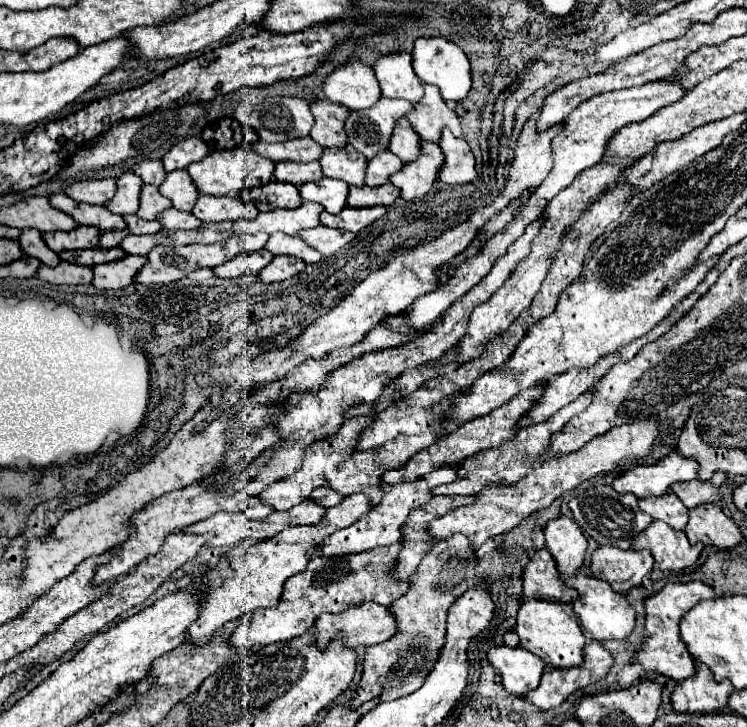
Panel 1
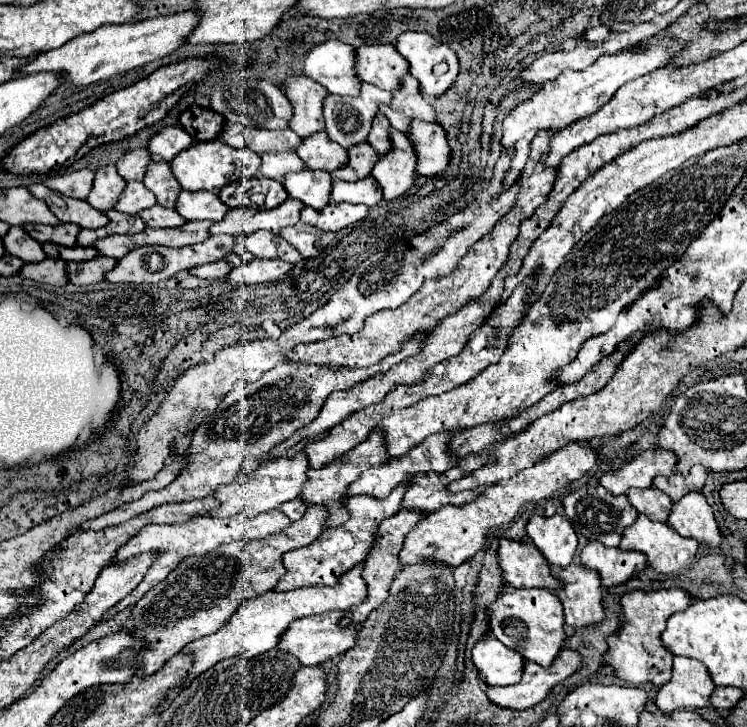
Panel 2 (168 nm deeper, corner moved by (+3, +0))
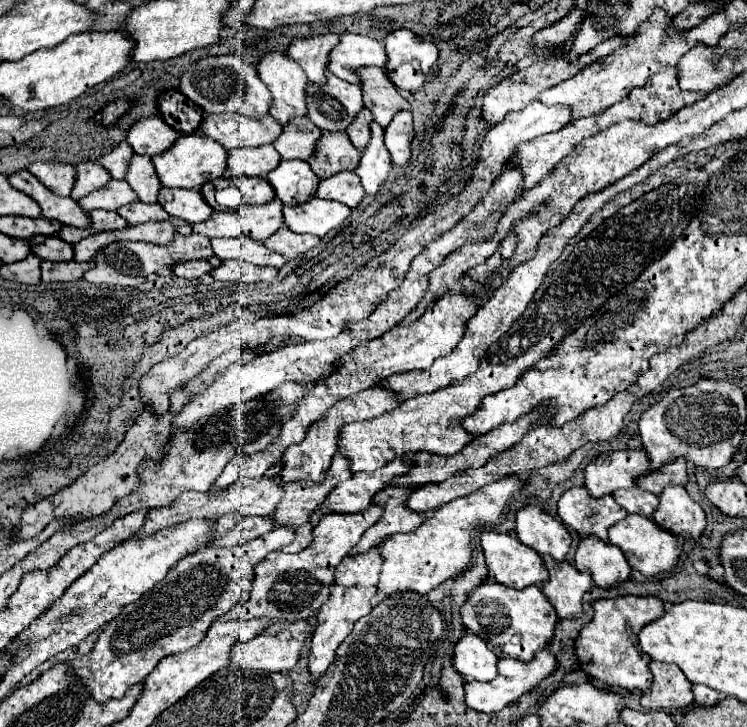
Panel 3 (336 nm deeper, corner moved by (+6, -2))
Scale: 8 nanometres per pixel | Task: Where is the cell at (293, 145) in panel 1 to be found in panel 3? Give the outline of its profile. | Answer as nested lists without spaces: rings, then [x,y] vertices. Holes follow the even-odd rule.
[[[205,114],[201,132],[217,140],[227,150],[233,150],[233,148],[253,148],[253,146],[273,144],[283,132],[283,126],[271,116],[263,120],[251,120],[235,114],[223,114],[223,116]]]

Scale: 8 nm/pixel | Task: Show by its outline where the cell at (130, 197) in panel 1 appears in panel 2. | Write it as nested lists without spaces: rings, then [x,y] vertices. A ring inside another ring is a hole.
[[[104,166],[94,172],[94,186],[86,198],[90,206],[94,206],[100,212],[106,212],[114,208],[114,202],[122,194],[126,186],[126,180],[116,172],[114,166]]]

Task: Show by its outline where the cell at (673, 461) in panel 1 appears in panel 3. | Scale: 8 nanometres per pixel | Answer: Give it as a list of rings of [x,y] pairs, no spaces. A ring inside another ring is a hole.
[[[619,450],[609,454],[599,454],[585,468],[585,486],[595,498],[613,494],[619,488],[635,486],[639,476],[651,472],[649,458],[645,450]]]

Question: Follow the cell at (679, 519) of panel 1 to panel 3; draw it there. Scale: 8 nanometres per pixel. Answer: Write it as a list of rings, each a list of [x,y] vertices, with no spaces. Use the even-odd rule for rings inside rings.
[[[633,486],[629,490],[617,490],[613,496],[629,514],[639,514],[639,516],[651,518],[655,514],[655,510],[659,508],[659,496],[649,494],[649,492],[641,490],[639,486]]]

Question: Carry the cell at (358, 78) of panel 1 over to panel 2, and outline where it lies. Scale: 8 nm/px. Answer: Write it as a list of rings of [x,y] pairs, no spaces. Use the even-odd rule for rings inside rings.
[[[326,40],[314,46],[304,60],[304,74],[328,92],[340,96],[356,96],[360,80],[356,78],[356,52],[340,40]]]

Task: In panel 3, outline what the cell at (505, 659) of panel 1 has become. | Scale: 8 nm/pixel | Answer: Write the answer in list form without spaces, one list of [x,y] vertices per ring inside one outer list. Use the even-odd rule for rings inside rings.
[[[467,632],[455,644],[453,666],[465,680],[479,680],[479,682],[495,680],[497,662],[499,662],[499,656],[495,656],[487,648],[487,644],[471,632]]]

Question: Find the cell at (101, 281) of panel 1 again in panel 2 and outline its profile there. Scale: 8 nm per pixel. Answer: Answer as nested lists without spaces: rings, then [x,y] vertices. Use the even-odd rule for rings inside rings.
[[[96,256],[86,262],[66,262],[66,274],[72,284],[84,286],[84,284],[96,284],[104,280],[104,274],[110,272],[116,266],[114,258]]]

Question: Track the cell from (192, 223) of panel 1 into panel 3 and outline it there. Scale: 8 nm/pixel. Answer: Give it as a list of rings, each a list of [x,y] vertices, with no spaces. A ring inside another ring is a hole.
[[[133,202],[127,204],[123,208],[119,208],[119,212],[131,226],[137,224],[145,224],[145,222],[161,222],[161,220],[169,220],[169,214],[159,206],[159,204],[145,204],[145,202]]]

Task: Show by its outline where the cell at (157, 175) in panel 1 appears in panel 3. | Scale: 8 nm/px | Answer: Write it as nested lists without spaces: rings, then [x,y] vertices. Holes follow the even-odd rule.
[[[121,142],[119,146],[115,146],[109,154],[105,154],[99,164],[117,180],[123,180],[127,176],[129,170],[129,162],[133,156],[133,148],[127,142]]]

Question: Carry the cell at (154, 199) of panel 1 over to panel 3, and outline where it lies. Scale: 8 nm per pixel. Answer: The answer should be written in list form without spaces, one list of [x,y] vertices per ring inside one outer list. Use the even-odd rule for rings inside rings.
[[[111,180],[107,186],[91,192],[87,198],[79,200],[79,206],[87,212],[97,210],[97,208],[119,210],[121,206],[127,206],[135,200],[137,200],[137,196],[125,180]]]

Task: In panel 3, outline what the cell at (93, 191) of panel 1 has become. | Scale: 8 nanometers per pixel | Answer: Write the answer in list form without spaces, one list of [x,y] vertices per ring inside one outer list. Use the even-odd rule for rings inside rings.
[[[35,162],[27,168],[43,186],[59,196],[71,196],[75,186],[77,170],[71,164],[53,164],[53,162]]]

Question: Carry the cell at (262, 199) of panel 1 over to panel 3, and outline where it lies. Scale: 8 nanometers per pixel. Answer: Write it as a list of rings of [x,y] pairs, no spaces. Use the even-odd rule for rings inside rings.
[[[241,176],[241,178],[229,178],[229,180],[243,192],[245,204],[267,204],[275,198],[275,190],[263,178]]]

